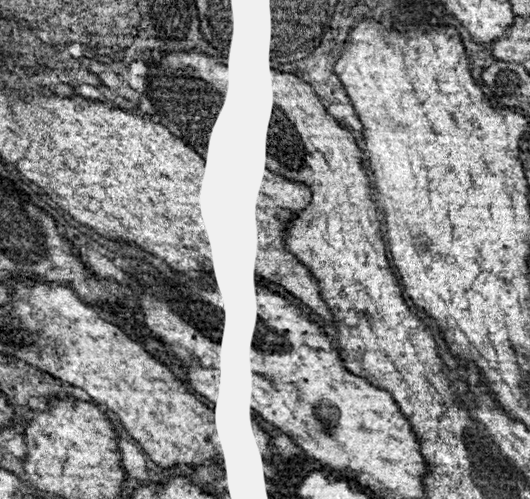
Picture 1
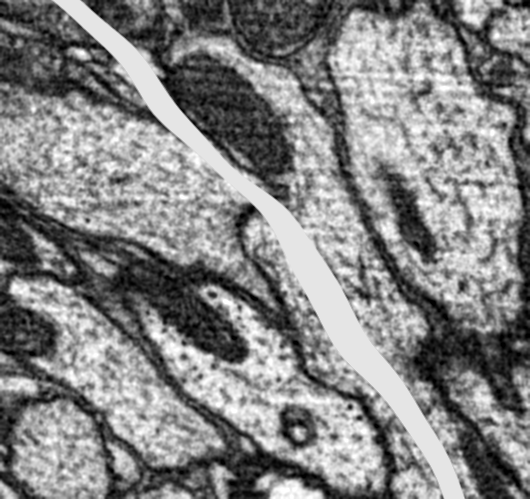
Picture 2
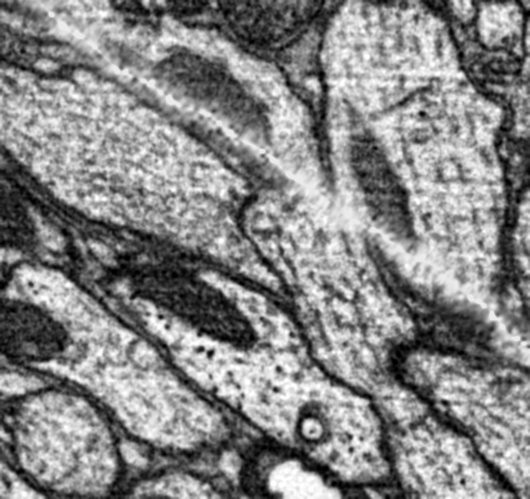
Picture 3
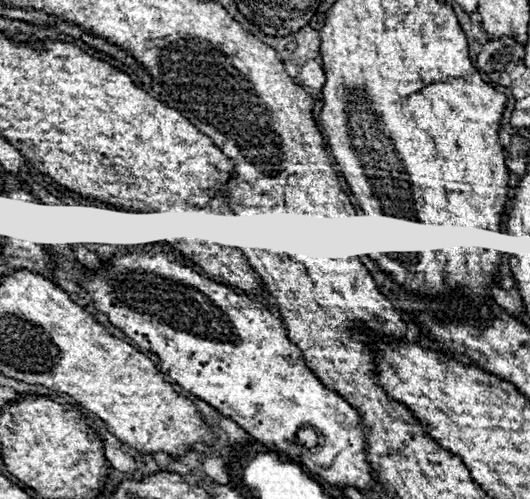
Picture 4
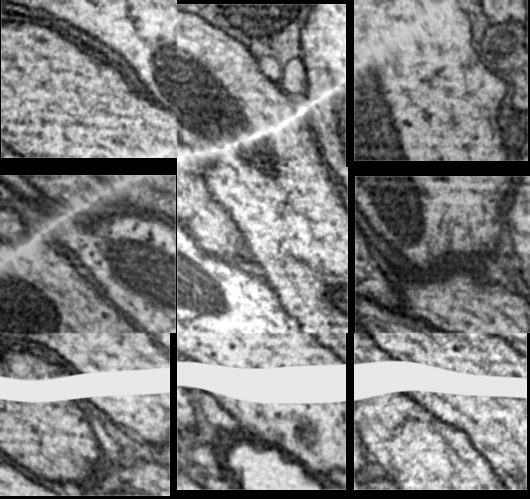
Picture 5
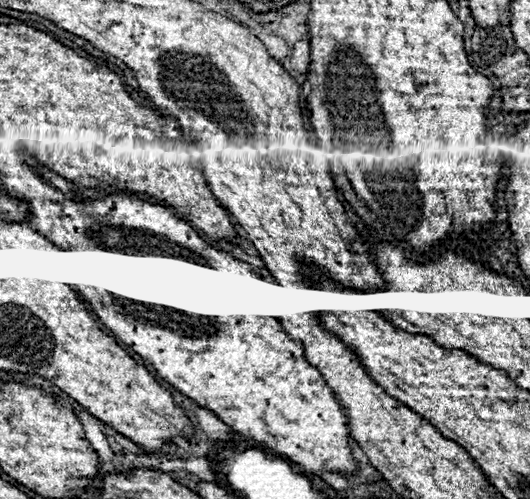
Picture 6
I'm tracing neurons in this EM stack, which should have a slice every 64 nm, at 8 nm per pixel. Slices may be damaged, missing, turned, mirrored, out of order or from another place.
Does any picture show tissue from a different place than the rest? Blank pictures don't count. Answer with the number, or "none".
none

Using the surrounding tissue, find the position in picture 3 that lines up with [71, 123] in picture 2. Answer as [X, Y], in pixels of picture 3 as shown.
[90, 114]

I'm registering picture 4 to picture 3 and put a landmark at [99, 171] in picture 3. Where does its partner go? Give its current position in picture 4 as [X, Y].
[95, 153]

